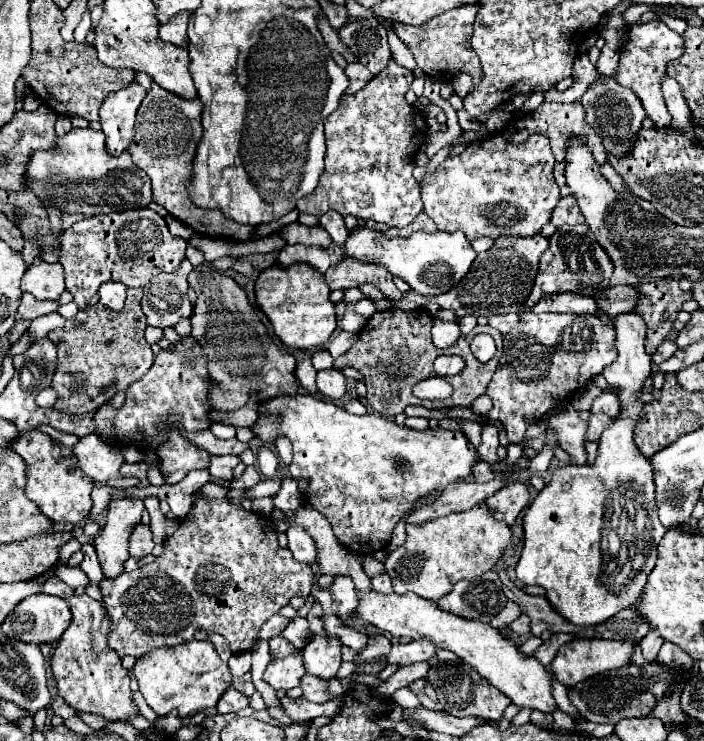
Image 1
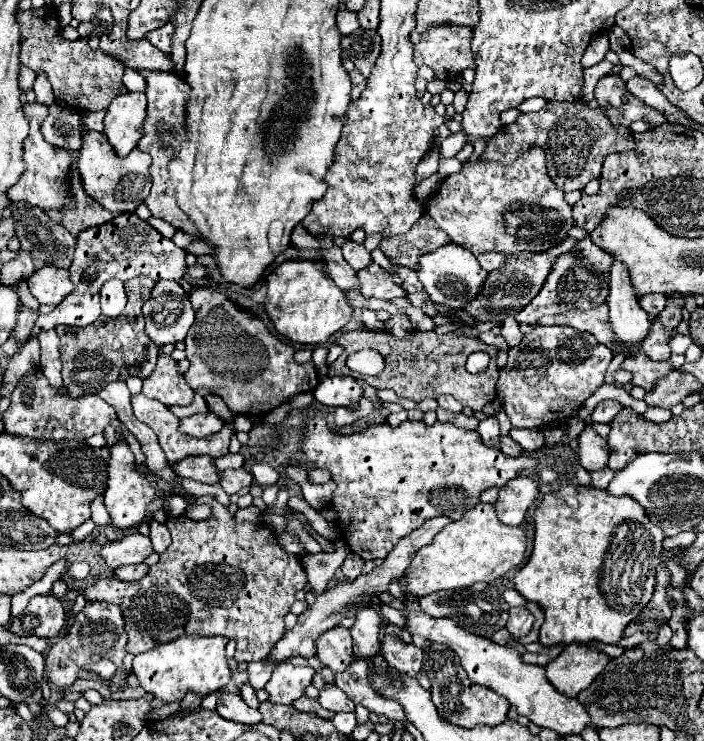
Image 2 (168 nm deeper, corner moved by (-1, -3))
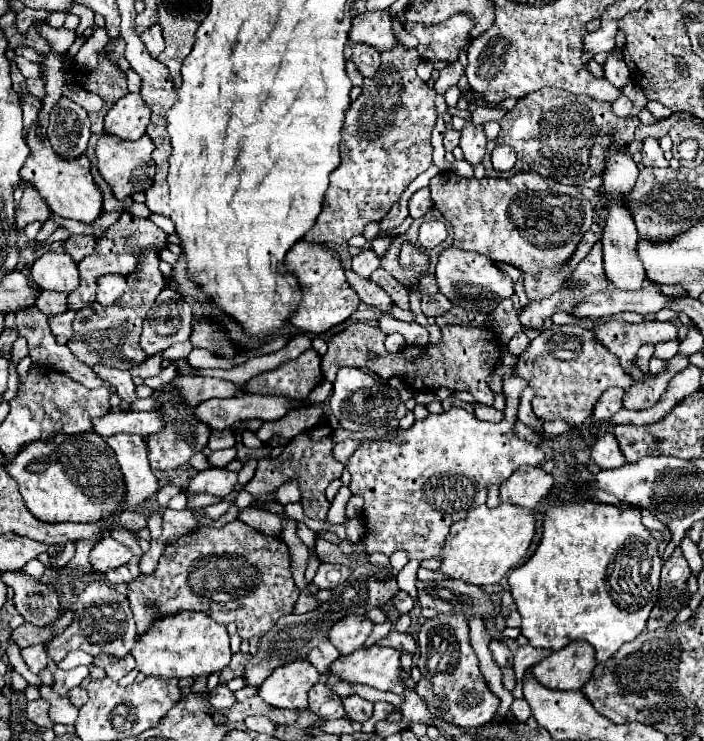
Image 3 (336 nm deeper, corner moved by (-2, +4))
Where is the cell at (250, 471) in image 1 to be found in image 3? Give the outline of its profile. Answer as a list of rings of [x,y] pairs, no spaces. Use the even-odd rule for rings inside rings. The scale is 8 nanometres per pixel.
[[[207,468],[197,472],[197,476],[189,484],[189,492],[209,492],[213,496],[225,498],[235,490],[237,472],[229,472],[227,468]]]

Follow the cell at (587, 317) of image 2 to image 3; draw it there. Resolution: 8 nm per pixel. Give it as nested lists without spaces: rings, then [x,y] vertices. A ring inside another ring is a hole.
[[[573,316],[577,324],[583,320],[591,320],[595,326],[591,328],[593,334],[599,338],[605,348],[609,348],[617,358],[623,370],[637,382],[645,380],[649,374],[641,374],[639,368],[633,366],[633,358],[641,344],[655,344],[661,340],[673,340],[677,338],[677,326],[673,322],[641,322],[641,324],[629,324],[621,318],[609,318],[607,322],[603,320],[593,320],[593,318],[581,318]]]

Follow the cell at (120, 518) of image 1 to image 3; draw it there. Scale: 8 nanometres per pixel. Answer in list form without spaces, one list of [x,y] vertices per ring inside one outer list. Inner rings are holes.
[[[117,434],[109,436],[107,444],[115,450],[119,468],[125,478],[123,504],[127,508],[135,508],[159,490],[159,480],[147,460],[147,446],[143,442],[143,436]]]

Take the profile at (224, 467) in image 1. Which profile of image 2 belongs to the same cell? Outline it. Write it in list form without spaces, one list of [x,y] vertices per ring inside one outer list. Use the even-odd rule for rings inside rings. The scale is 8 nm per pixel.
[[[188,455],[172,467],[176,475],[194,479],[200,483],[218,483],[218,473],[214,467],[214,459],[208,455]]]

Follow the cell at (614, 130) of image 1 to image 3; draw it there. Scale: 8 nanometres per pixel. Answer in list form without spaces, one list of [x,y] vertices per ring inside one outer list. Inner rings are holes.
[[[615,52],[613,56],[609,56],[603,68],[605,68],[605,78],[607,78],[615,88],[623,88],[623,86],[631,80],[631,72],[629,72],[627,64],[623,62],[621,52]]]

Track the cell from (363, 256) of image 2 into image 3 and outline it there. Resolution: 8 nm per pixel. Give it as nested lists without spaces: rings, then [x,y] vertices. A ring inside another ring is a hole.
[[[361,250],[357,256],[353,256],[351,260],[351,268],[363,276],[363,278],[369,278],[373,270],[379,268],[379,256],[373,252],[373,250]]]

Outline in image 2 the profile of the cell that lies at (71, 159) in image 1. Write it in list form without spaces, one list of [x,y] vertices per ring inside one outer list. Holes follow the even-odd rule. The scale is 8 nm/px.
[[[98,131],[84,133],[78,169],[86,193],[114,215],[134,213],[134,209],[142,205],[150,193],[150,155],[140,149],[132,149],[128,157],[118,157],[104,133]]]

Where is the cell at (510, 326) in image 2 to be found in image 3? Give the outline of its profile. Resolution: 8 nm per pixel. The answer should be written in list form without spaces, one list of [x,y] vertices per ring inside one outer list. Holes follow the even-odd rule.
[[[519,332],[519,334],[515,334],[511,340],[509,340],[509,352],[511,354],[515,354],[515,356],[519,356],[521,352],[525,352],[525,348],[529,346],[529,338],[523,334],[523,332]]]

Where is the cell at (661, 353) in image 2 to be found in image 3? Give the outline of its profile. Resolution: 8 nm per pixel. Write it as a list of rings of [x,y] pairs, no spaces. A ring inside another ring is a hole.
[[[669,340],[669,342],[657,342],[655,344],[655,352],[653,356],[655,358],[663,358],[663,360],[669,360],[677,354],[677,348],[679,348],[679,340]]]

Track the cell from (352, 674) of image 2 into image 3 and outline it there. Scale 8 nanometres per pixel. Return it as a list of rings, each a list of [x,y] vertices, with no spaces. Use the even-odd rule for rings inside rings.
[[[321,640],[321,644],[317,648],[313,648],[307,654],[307,660],[321,672],[321,674],[331,674],[331,664],[339,658],[341,654],[337,652],[337,648],[333,648],[333,644],[329,640]]]

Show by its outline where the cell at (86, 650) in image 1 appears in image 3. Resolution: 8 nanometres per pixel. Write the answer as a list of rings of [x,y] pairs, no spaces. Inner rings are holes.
[[[91,582],[75,600],[73,622],[67,626],[65,632],[61,632],[49,642],[47,652],[53,658],[53,662],[61,662],[65,654],[73,650],[83,650],[87,654],[115,654],[123,658],[131,652],[135,642],[137,642],[135,620],[127,598],[119,594],[115,588],[107,586],[105,582]]]

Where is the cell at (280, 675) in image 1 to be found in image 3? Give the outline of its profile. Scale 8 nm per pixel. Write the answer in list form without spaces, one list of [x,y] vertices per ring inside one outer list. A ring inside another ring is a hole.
[[[307,660],[279,666],[259,688],[259,696],[275,708],[307,708],[307,692],[319,680],[319,672]]]

